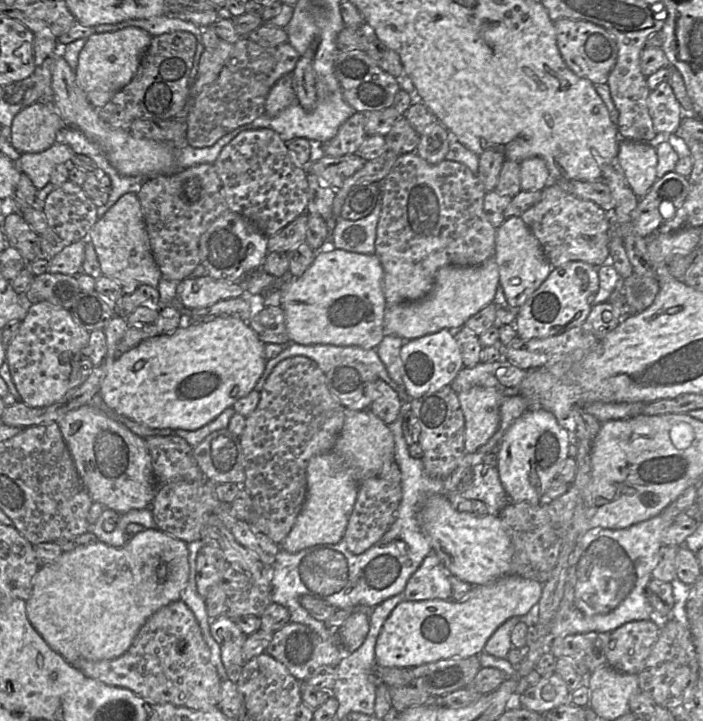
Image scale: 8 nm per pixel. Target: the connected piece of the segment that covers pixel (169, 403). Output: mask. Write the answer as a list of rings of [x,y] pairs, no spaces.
[[[114,315],[103,328],[107,352],[105,377],[99,395],[117,414],[152,429],[196,430],[255,387],[267,359],[263,343],[248,321],[232,316],[217,316],[209,322],[159,334],[115,358],[118,343],[129,324]]]

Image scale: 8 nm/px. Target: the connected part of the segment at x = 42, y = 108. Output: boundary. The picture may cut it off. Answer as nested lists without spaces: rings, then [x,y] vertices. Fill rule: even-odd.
[[[37,101],[14,117],[10,142],[21,154],[40,153],[56,142],[56,135],[62,128],[64,123],[59,114]]]

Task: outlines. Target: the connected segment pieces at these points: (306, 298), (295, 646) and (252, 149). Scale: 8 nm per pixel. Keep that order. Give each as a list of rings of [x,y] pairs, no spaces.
[[[326,247],[316,252],[315,259],[304,274],[298,278],[285,279],[285,285],[281,287],[281,307],[285,312],[285,325],[289,341],[300,345],[329,344],[336,346],[358,346],[363,349],[376,349],[380,344],[384,332],[384,316],[386,311],[386,299],[383,290],[384,270],[376,254],[366,255],[349,252],[335,247]]]
[[[293,622],[273,633],[265,653],[281,662],[300,682],[306,680],[320,667],[336,667],[346,654],[337,631],[332,632],[328,639],[323,639],[308,626]]]
[[[271,129],[243,131],[224,146],[213,163],[228,209],[251,222],[267,237],[306,213],[307,172],[290,156],[287,145]]]

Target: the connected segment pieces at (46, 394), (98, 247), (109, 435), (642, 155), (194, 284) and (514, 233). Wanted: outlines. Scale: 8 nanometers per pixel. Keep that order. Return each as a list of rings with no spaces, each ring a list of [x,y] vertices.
[[[47,301],[29,305],[15,337],[7,346],[6,360],[13,382],[20,394],[20,401],[30,407],[41,408],[58,402],[70,390],[80,386],[95,367],[91,360],[82,354],[82,349],[89,345],[91,331],[79,326],[69,310]]]
[[[136,193],[122,195],[93,225],[87,241],[94,246],[102,276],[117,281],[122,287],[146,284],[157,288],[162,274],[153,258],[139,198]]]
[[[85,404],[67,412],[57,423],[76,470],[94,502],[119,514],[126,513],[131,509],[151,508],[158,484],[153,473],[151,456],[145,438],[136,435],[125,425],[114,421],[91,404]]]
[[[620,140],[617,164],[638,198],[643,198],[658,179],[657,162],[655,143]]]
[[[209,275],[188,277],[178,282],[176,292],[188,309],[204,308],[221,300],[247,295],[242,284],[215,280]]]
[[[520,216],[507,218],[496,232],[495,257],[509,307],[517,310],[547,279],[553,267],[542,245]]]

